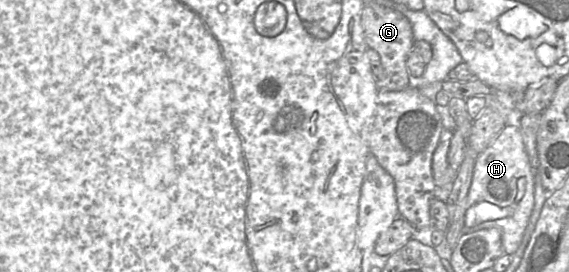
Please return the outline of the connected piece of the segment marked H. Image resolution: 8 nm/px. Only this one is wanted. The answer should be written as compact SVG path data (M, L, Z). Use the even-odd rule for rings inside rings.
M517 122L508 123L494 141L477 155L469 193L461 206L462 235L481 229L496 227L501 231L505 254L512 255L519 248L534 206L535 172L526 153ZM489 202L499 207L495 218L478 223L475 206Z

